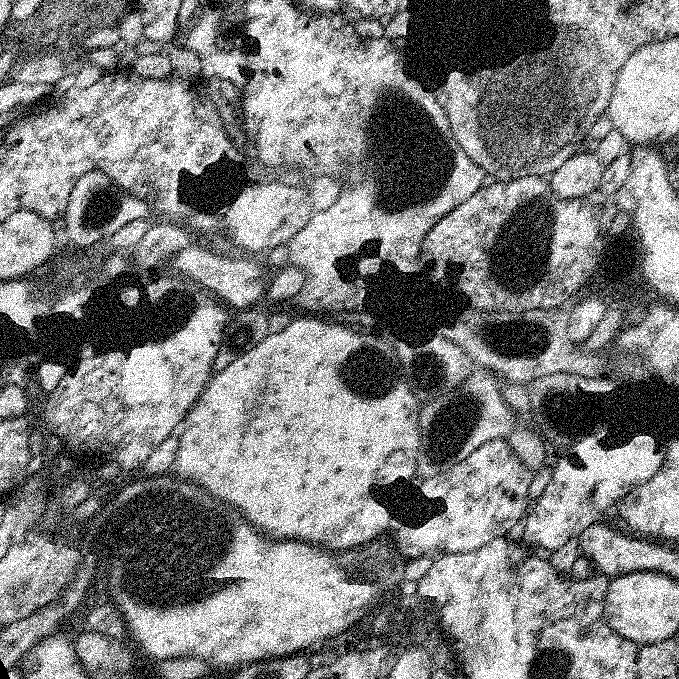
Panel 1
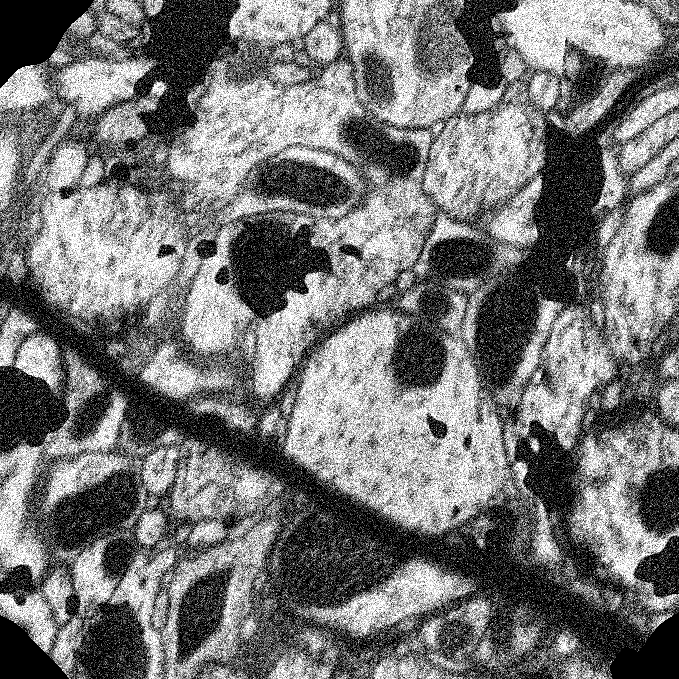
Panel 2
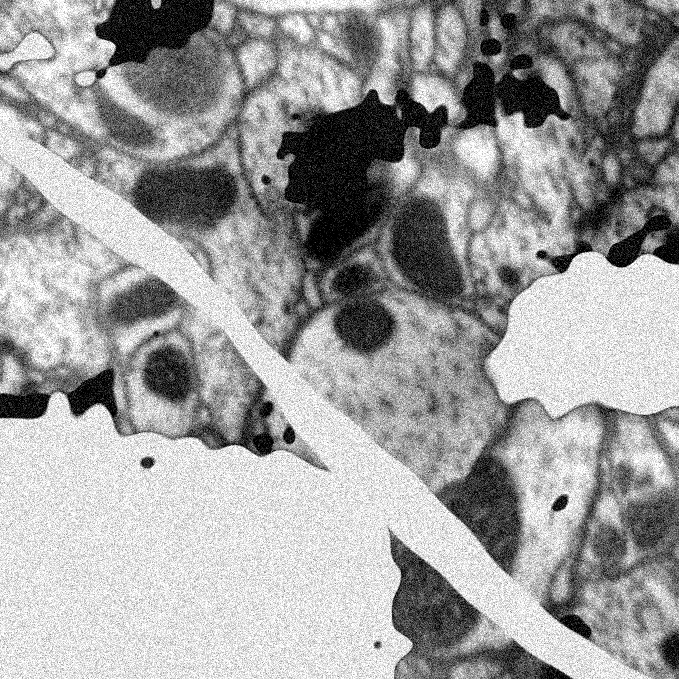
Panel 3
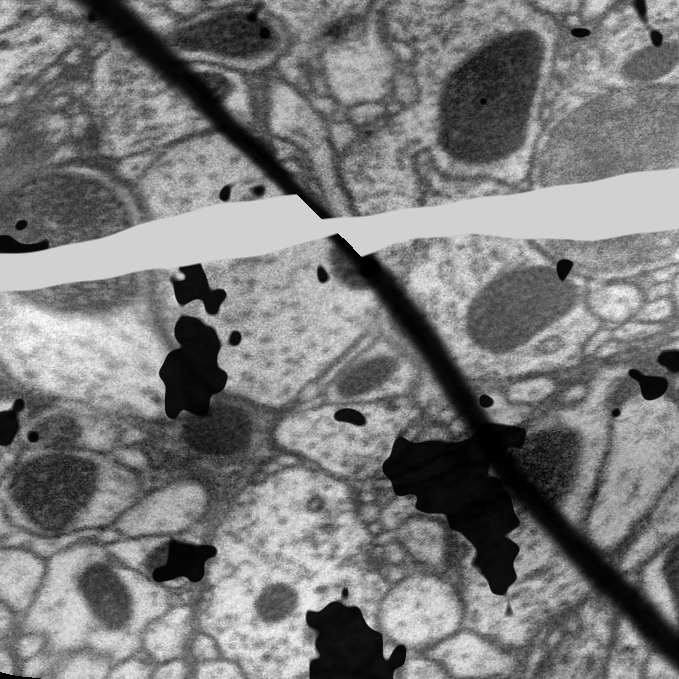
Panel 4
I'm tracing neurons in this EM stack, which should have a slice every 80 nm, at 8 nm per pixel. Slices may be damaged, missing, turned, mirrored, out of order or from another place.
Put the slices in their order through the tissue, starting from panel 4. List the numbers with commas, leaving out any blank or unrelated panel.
4, 1, 3, 2

